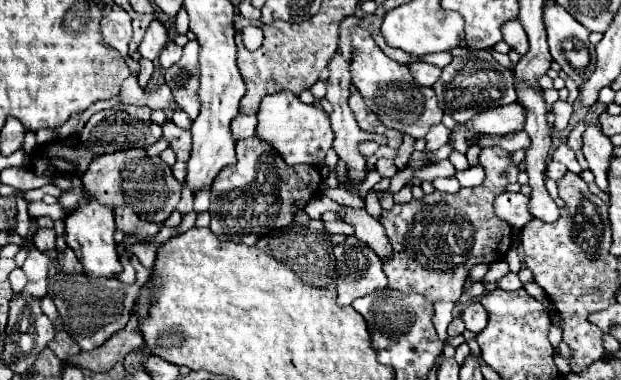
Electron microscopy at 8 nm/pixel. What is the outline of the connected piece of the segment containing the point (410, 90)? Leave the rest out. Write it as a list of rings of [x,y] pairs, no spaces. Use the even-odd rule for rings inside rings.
[[[354,26],[350,30],[352,34],[352,62],[350,62],[350,76],[356,90],[362,94],[364,102],[372,112],[378,114],[380,122],[386,128],[400,130],[402,134],[410,134],[414,138],[424,138],[430,126],[438,124],[444,116],[444,112],[438,106],[436,92],[432,88],[420,86],[416,80],[412,80],[412,74],[408,72],[408,66],[398,64],[390,60],[372,40],[372,36],[364,30]]]

